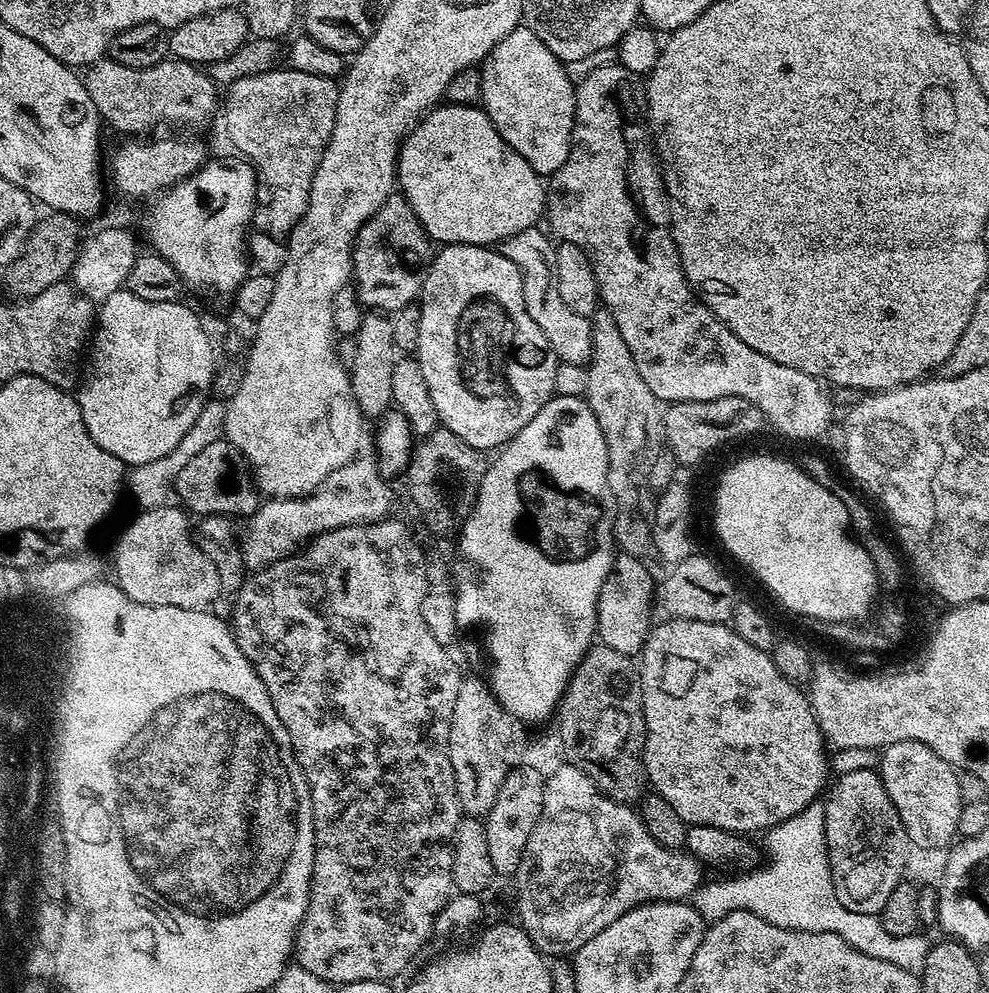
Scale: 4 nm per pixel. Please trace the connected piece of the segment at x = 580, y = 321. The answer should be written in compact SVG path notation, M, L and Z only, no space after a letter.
M533 226L518 230L518 234L510 234L510 238L500 241L498 251L520 268L526 314L530 314L530 318L534 318L534 323L538 325L538 330L546 334L546 342L550 342L557 361L561 364L587 365L592 358L591 319L582 314L574 314L574 310L570 310L570 306L566 306L566 302L562 302L562 297L558 295L556 244L553 237L541 228Z

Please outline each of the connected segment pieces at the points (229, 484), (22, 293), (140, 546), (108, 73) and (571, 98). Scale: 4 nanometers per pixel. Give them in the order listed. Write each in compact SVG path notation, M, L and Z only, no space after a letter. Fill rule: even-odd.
M226 438L205 446L195 458L186 462L176 479L176 499L189 513L196 512L197 517L247 518L253 516L262 503L248 461Z
M52 212L41 219L28 236L28 242L18 259L7 265L4 280L13 292L13 297L27 298L42 294L50 286L61 283L76 265L76 256L80 253L82 235L81 221L66 212Z
M177 505L143 509L121 532L114 552L116 583L120 589L136 602L144 605L178 606L179 609L198 609L203 611L216 596L219 597L220 579L217 567L210 562L196 544L189 515Z
M107 58L96 61L83 73L82 76L86 90L90 94L90 102L98 110L101 121L120 132L128 132L129 137L143 137L143 132L152 132L163 124L204 124L212 116L212 111L218 108L217 85L203 67L187 64L185 60L169 58L158 62L154 66L145 68L131 68L122 66L118 62Z
M521 26L510 30L498 46L485 60L480 68L482 78L482 94L480 104L484 112L494 122L498 134L502 134L504 141L526 158L526 162L537 172L541 178L551 177L553 172L566 162L566 158L572 149L572 127L576 121L576 89L574 82L568 77L568 69L548 49L546 42L534 34L534 30L527 26Z

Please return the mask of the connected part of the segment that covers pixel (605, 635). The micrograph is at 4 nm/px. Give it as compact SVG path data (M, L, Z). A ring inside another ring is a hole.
M617 555L612 572L598 594L596 636L599 643L610 646L610 650L618 650L618 654L626 654L633 658L639 657L644 649L644 642L648 639L648 633L654 624L654 584L652 588L652 572L648 566L645 561L634 556Z

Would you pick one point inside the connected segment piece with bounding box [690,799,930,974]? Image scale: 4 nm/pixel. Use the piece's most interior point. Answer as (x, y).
(794, 889)

